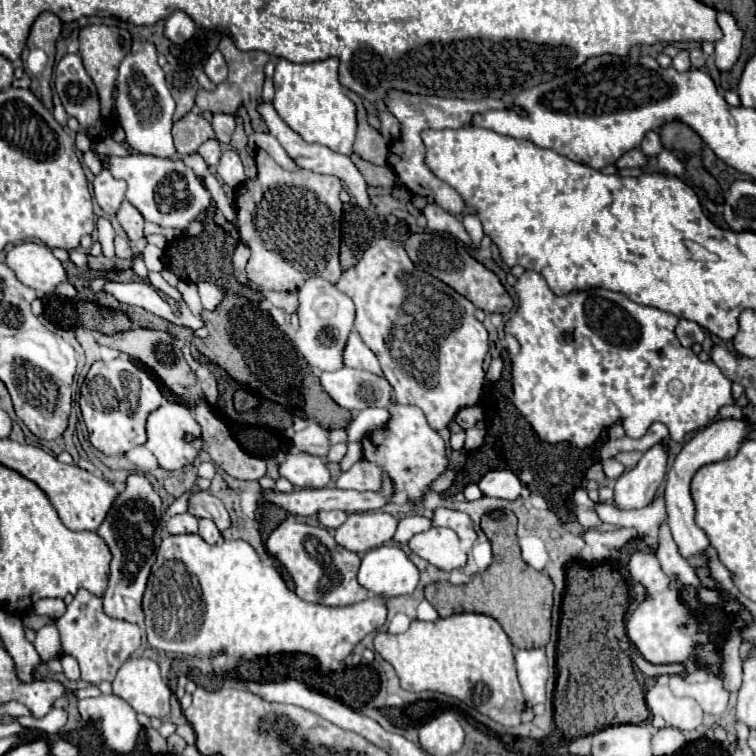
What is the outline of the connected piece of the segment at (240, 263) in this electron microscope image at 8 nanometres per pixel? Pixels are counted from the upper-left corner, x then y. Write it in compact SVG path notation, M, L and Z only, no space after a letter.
M239 245L235 249L235 255L233 255L233 275L235 279L241 283L241 285L249 285L247 277L245 277L245 263L249 259L249 249L245 245Z

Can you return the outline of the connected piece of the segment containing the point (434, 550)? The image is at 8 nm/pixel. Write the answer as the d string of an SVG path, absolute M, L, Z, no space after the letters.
M431 527L429 531L415 535L409 541L409 547L441 571L453 571L467 563L467 553L461 549L457 533L447 527Z

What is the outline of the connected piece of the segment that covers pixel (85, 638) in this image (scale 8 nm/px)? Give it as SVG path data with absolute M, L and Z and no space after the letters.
M81 589L67 611L57 619L61 633L61 655L73 655L81 669L81 679L89 685L99 685L101 681L113 681L117 669L125 659L129 659L141 645L141 629L133 623L111 619L103 613L103 603L99 597Z

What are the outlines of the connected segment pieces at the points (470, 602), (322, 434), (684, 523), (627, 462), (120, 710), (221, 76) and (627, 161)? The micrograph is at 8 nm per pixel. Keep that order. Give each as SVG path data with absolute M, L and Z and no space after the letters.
M491 511L483 515L481 529L493 545L491 567L483 573L477 573L475 581L467 585L433 583L425 589L425 599L437 609L439 617L449 617L451 613L483 613L499 621L515 647L545 647L551 635L551 607L555 587L547 573L535 571L521 559L515 527L517 517L511 511Z
M311 423L309 427L305 427L299 433L293 433L291 441L293 441L295 449L309 453L309 455L315 455L315 457L321 457L321 459L327 457L329 447L331 447L327 431L323 427L319 427L317 423Z
M719 419L715 423L711 423L709 427L701 429L691 441L687 441L681 449L681 453L677 455L669 475L667 475L667 485L665 485L665 503L667 503L667 515L669 515L669 527L671 527L671 533L673 533L673 539L675 543L679 545L679 551L681 555L689 561L689 565L695 569L695 573L699 575L699 579L703 583L709 583L709 585L715 585L713 579L709 577L707 569L705 569L705 559L701 557L701 551L709 545L709 539L705 537L705 533L697 527L695 523L695 505L693 505L693 499L691 499L691 493L689 493L689 483L693 479L693 475L703 467L703 465L709 465L709 463L717 463L717 461L723 461L723 459L729 459L733 457L737 451L739 451L739 445L743 443L743 439L747 437L749 433L749 423L747 421L733 421L733 419Z
M631 451L631 453L619 453L615 459L617 461L621 461L627 469L631 469L633 465L637 465L637 461L643 457L643 453L641 451Z
M113 693L99 695L95 699L81 699L79 713L81 713L81 717L85 717L85 715L99 717L105 743L115 753L127 755L133 751L141 725L137 723L137 713L125 699L121 699Z
M213 51L209 55L209 59L205 61L205 75L213 81L213 83L221 83L227 77L227 63L223 59L223 55L219 51Z
M631 151L631 153L625 153L617 161L617 167L619 169L623 169L623 167L643 167L645 163L647 163L647 157L641 151Z

